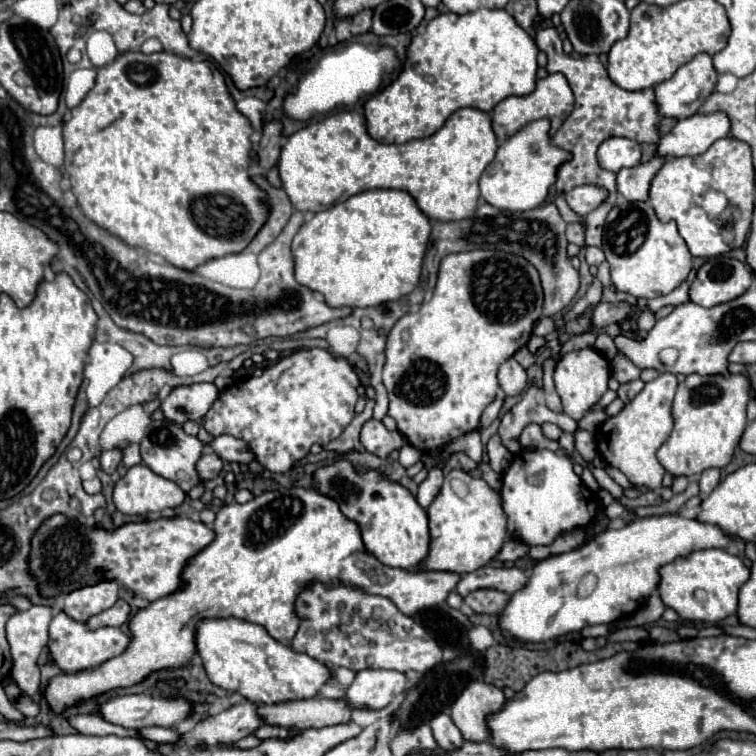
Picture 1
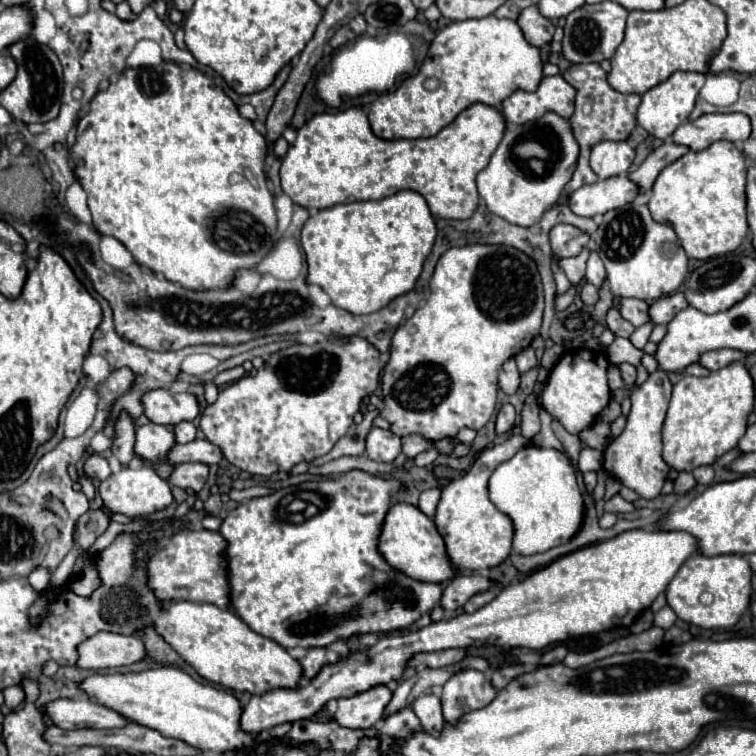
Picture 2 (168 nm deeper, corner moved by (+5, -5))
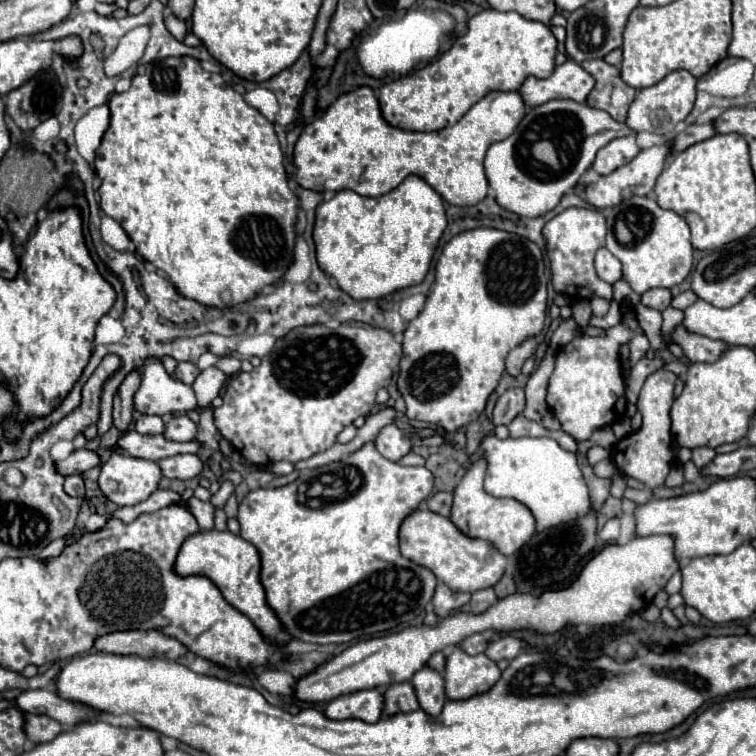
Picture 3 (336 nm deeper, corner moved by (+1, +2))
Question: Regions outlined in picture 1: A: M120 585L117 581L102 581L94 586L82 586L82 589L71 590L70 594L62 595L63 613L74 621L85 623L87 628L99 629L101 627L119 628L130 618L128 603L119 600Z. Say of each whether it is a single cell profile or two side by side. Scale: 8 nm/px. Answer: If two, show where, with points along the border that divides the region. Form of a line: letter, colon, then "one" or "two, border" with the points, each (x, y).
A: two, border (118, 599), (110, 608), (95, 613), (86, 623)

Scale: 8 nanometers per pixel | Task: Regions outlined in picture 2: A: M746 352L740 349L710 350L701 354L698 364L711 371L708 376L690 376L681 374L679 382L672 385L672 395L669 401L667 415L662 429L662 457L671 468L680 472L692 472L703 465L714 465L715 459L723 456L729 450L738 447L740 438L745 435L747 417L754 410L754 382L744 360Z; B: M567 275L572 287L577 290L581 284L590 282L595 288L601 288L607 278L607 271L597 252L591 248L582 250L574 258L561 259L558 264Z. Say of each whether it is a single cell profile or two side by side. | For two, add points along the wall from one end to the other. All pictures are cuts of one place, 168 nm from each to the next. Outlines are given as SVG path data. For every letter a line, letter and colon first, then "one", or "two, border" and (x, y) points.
A: two, border (743, 361), (732, 361), (719, 369), (711, 371)
B: two, border (591, 249), (585, 263), (585, 274), (583, 276), (585, 280)

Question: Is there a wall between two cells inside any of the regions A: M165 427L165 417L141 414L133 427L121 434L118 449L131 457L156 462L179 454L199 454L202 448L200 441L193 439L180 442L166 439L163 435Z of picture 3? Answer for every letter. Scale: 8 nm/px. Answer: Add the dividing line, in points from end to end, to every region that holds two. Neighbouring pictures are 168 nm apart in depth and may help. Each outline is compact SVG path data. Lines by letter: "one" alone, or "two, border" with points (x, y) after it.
A: two, border (132, 427), (142, 434), (162, 434)

